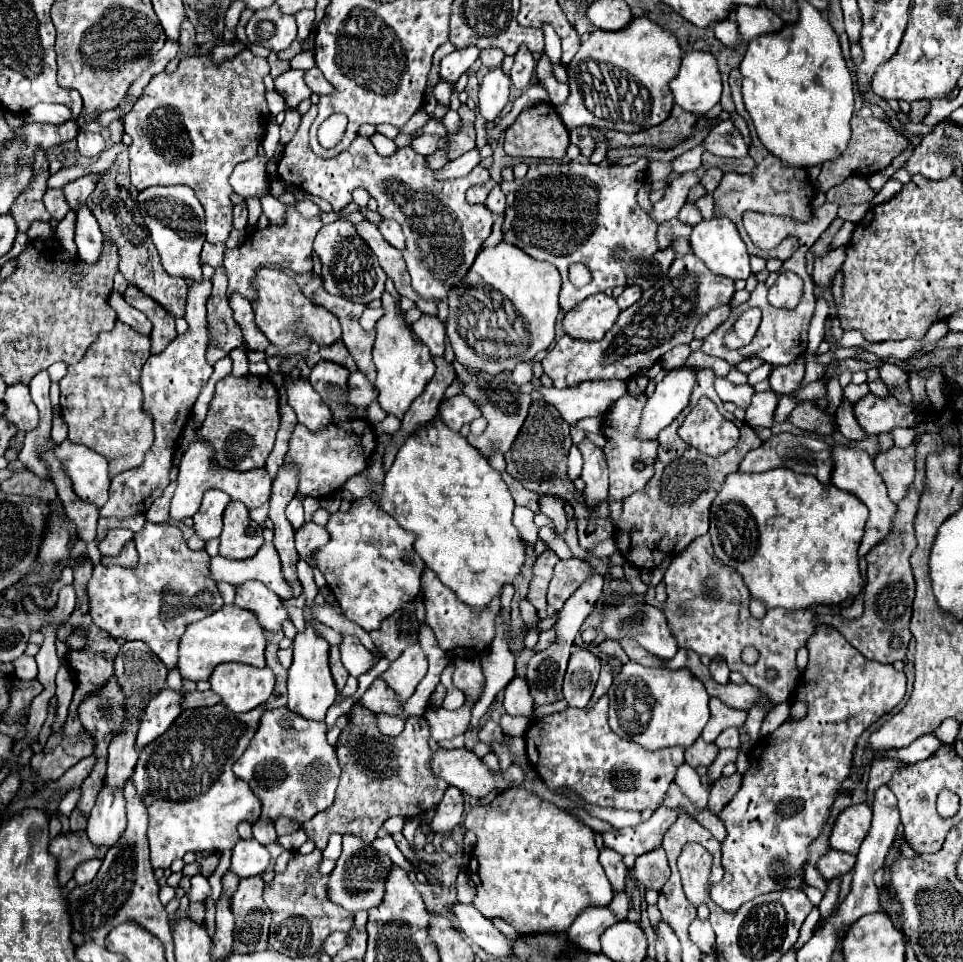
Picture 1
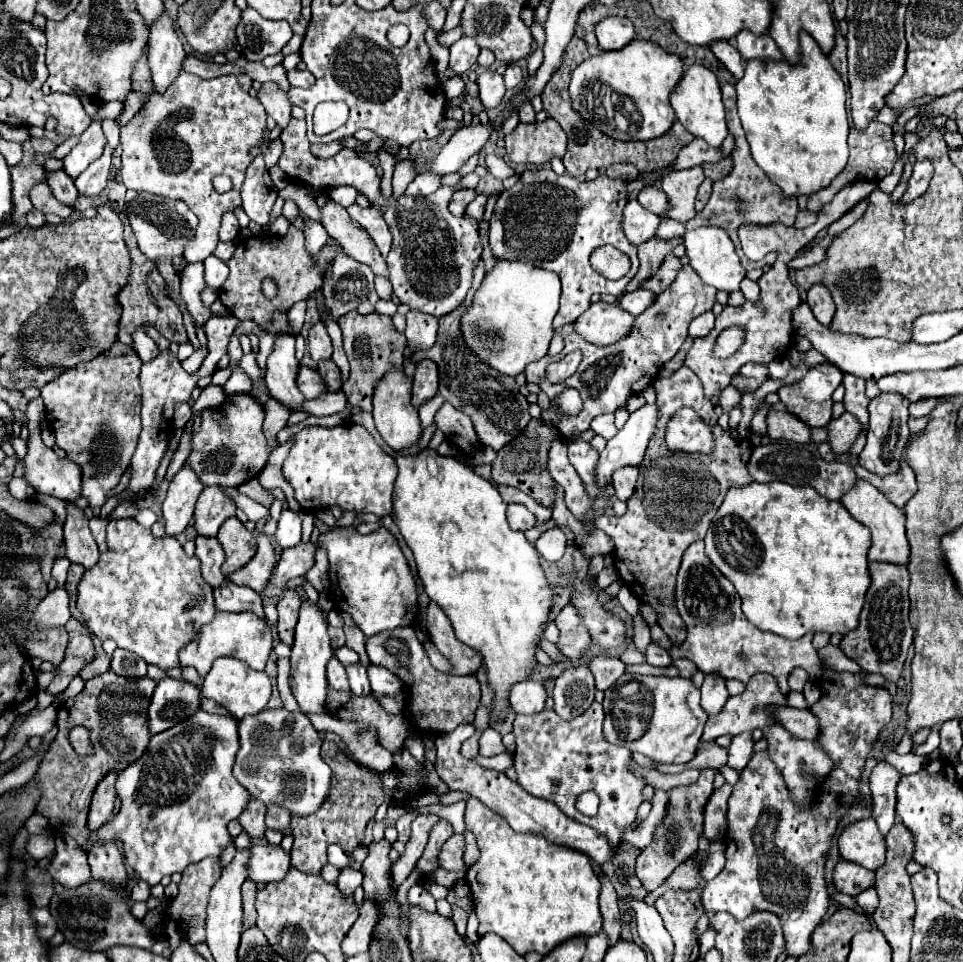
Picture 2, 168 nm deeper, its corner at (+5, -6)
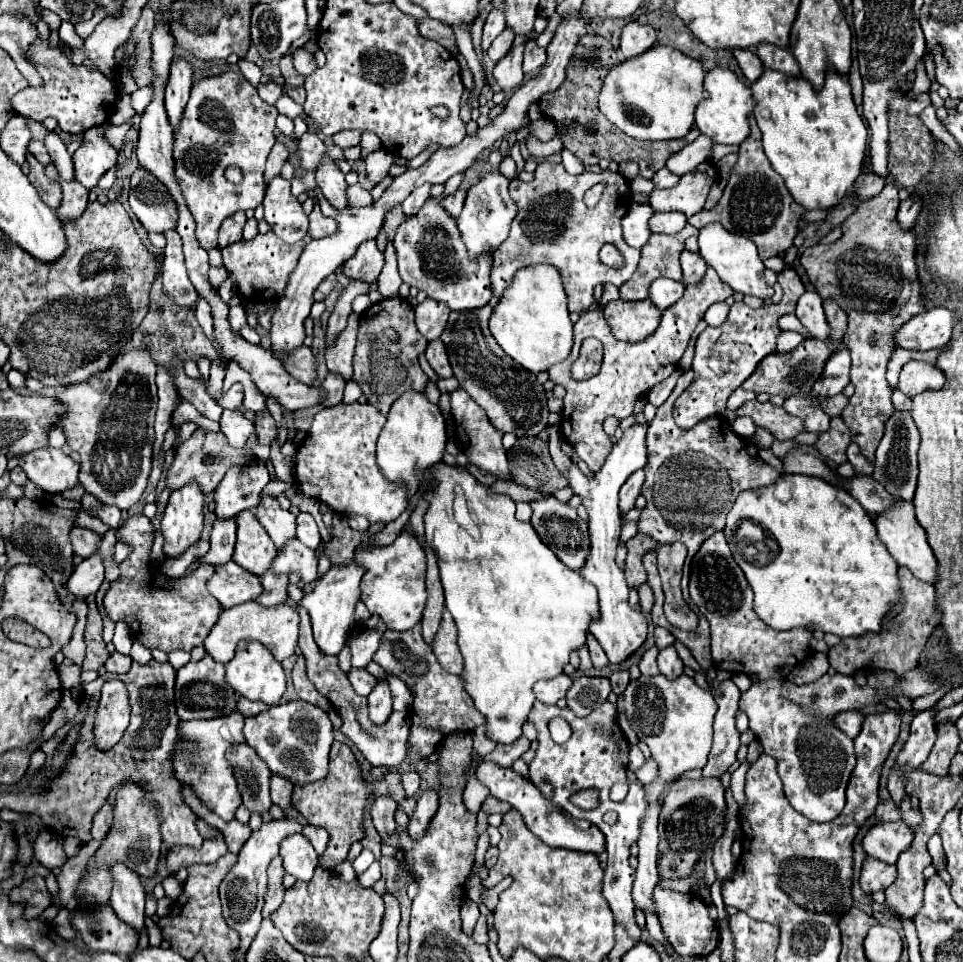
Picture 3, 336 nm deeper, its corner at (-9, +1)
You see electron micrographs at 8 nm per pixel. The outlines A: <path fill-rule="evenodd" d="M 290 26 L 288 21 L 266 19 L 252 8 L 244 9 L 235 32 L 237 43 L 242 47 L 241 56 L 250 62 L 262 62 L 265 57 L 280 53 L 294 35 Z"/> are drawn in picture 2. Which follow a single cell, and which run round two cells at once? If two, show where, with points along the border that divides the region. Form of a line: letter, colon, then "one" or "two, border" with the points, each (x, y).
A: one

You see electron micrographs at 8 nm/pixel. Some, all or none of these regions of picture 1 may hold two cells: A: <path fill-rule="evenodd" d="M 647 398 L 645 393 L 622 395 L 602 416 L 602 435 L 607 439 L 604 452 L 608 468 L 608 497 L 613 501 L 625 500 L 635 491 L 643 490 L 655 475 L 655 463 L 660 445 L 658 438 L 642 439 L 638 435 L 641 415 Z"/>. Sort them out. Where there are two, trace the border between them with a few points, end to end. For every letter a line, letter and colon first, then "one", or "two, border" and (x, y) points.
A: one

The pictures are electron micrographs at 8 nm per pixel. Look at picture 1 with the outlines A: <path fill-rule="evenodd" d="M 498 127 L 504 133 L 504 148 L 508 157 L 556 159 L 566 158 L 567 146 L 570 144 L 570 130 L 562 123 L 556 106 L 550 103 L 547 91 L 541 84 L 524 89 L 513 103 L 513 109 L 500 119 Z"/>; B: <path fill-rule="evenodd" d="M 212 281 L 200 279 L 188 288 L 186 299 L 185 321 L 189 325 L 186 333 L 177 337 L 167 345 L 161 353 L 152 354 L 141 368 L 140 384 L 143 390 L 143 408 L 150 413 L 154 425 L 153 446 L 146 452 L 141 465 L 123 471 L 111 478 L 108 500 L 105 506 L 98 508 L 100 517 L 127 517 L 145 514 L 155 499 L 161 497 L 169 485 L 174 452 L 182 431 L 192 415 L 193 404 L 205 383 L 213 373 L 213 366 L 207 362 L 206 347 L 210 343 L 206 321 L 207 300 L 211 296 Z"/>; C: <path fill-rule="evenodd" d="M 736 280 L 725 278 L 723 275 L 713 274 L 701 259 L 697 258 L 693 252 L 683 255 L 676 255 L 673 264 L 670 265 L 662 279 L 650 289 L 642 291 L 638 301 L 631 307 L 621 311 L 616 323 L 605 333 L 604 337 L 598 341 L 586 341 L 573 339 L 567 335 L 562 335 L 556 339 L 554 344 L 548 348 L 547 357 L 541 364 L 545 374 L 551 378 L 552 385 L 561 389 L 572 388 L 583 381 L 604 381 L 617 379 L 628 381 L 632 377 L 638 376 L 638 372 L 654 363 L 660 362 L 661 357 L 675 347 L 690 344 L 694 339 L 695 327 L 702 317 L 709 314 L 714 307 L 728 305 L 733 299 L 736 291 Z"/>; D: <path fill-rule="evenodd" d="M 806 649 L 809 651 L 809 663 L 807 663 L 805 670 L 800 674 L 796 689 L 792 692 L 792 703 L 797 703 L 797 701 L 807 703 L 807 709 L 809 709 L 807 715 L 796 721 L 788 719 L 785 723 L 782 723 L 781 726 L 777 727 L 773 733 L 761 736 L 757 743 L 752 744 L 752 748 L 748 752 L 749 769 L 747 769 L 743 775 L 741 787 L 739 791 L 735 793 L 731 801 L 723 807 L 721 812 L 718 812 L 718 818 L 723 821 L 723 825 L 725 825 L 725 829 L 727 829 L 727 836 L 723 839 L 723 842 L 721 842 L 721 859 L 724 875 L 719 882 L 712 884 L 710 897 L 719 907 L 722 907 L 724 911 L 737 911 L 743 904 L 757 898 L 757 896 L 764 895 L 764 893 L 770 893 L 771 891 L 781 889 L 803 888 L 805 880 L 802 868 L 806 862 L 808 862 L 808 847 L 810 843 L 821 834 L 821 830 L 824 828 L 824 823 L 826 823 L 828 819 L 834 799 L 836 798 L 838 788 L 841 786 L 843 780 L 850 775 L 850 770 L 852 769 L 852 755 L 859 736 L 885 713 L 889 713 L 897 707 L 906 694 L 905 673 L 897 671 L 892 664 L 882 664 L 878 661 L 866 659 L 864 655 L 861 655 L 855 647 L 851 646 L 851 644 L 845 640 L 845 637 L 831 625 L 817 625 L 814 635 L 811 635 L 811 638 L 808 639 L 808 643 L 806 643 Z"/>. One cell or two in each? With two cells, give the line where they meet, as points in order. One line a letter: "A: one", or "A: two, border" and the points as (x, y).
A: two, border (549, 102), (535, 102), (527, 106), (503, 132)
B: one
C: one
D: one

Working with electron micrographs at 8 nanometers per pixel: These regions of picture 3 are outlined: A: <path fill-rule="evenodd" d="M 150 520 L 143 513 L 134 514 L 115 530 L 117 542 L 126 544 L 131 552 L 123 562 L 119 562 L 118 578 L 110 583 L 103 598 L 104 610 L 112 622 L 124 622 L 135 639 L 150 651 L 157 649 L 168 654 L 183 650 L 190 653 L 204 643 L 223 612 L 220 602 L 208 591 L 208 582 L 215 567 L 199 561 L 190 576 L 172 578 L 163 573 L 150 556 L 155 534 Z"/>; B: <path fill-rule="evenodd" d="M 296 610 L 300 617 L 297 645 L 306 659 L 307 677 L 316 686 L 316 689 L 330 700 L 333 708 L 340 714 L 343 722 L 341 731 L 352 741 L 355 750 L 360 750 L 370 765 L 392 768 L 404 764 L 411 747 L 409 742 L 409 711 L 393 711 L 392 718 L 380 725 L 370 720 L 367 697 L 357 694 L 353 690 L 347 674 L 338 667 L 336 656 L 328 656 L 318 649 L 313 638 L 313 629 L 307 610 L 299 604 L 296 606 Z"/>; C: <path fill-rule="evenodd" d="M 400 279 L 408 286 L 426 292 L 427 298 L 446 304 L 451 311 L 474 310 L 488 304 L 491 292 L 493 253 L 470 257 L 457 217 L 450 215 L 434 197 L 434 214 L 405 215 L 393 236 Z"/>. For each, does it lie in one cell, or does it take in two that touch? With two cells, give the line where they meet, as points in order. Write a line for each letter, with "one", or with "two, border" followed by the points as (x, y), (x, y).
A: one
B: one
C: one

